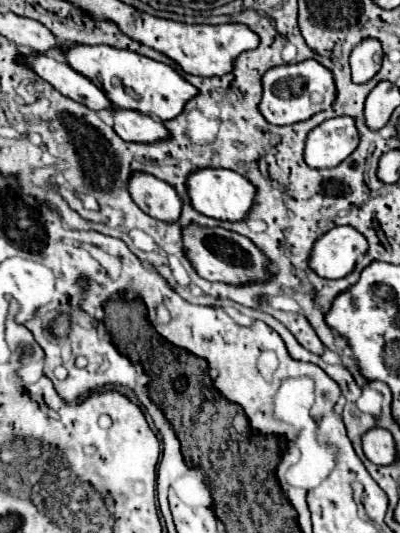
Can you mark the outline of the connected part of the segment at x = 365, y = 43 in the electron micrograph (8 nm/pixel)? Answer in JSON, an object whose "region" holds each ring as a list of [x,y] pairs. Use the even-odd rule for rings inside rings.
{"region":[[[367,37],[363,39],[351,53],[351,75],[355,83],[365,83],[369,81],[379,69],[381,69],[381,61],[383,61],[383,49],[381,49],[381,41]]]}

